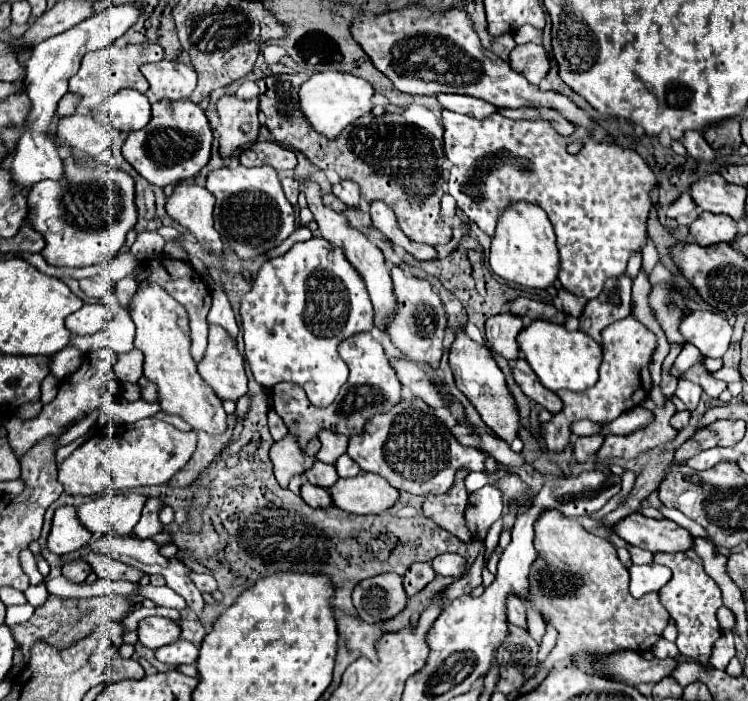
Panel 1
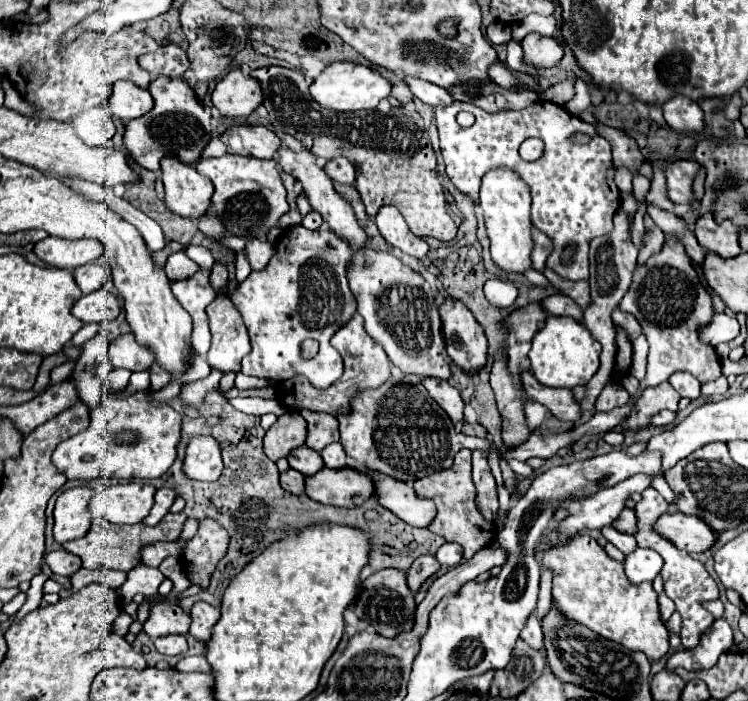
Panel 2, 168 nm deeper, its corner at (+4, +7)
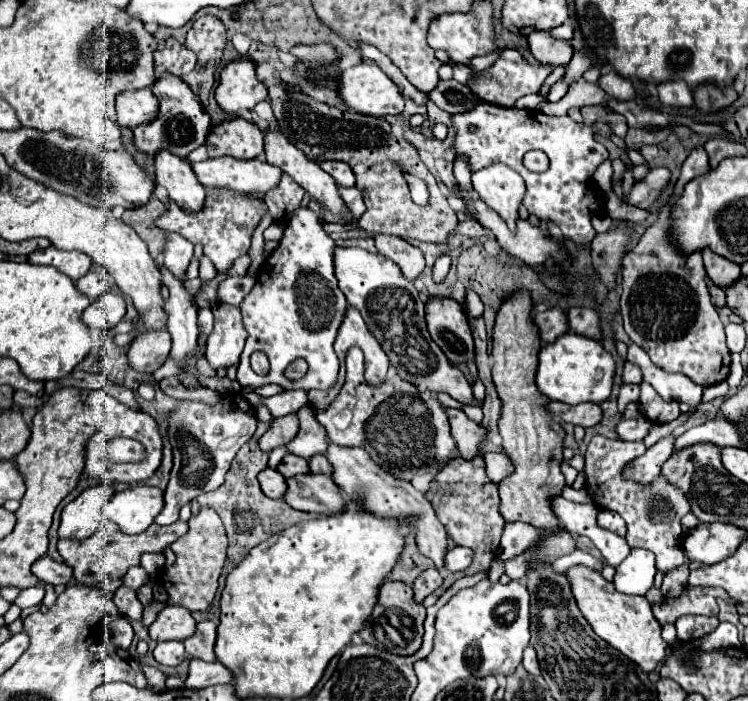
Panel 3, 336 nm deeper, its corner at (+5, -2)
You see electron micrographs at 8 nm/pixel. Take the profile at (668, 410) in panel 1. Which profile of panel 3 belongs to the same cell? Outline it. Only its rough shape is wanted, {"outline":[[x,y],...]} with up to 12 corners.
{"outline":[[641,383],[639,403],[653,423],[669,423],[681,413],[677,401],[665,401]]}

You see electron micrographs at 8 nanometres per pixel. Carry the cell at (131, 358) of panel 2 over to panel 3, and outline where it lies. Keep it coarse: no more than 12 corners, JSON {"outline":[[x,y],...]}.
{"outline":[[137,335],[127,351],[129,367],[155,373],[171,349],[171,335]]}

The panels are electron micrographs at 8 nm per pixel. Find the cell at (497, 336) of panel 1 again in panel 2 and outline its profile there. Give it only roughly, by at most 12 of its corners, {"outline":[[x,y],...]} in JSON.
{"outline":[[540,302],[510,314],[506,326],[530,342],[548,314]]}

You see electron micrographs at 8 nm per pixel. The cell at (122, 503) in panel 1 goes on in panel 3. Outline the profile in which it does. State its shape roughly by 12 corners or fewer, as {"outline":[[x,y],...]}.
{"outline":[[139,485],[103,507],[123,533],[143,533],[163,509],[163,491]]}

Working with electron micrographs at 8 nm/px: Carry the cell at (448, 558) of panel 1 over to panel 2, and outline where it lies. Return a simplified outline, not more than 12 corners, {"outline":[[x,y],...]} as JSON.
{"outline":[[444,544],[436,552],[442,566],[454,568],[462,562],[460,544]]}

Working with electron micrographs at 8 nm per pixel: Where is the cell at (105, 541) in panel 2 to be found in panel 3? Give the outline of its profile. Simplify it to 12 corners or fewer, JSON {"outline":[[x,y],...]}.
{"outline":[[103,519],[57,549],[83,585],[123,579],[143,553],[165,551],[185,521],[125,535]]}

